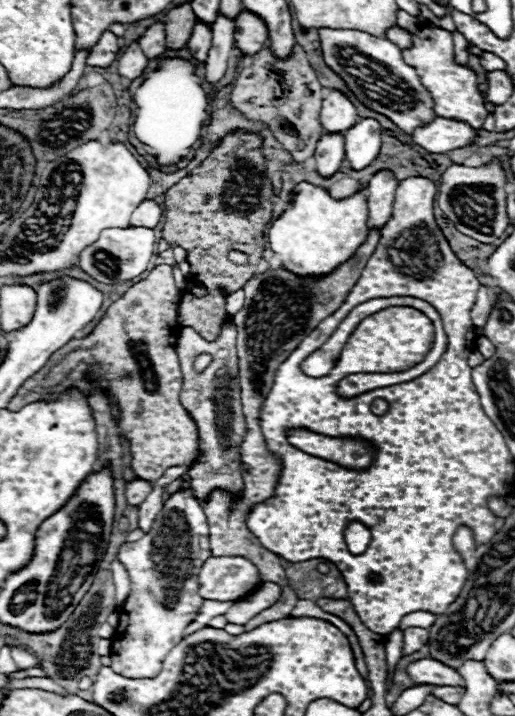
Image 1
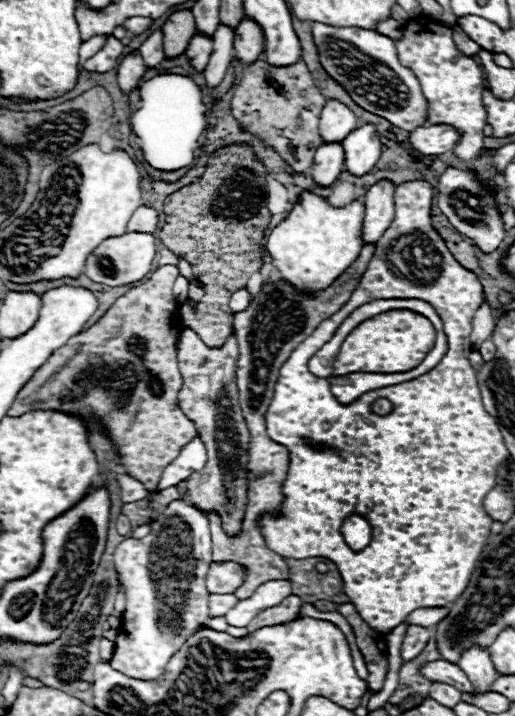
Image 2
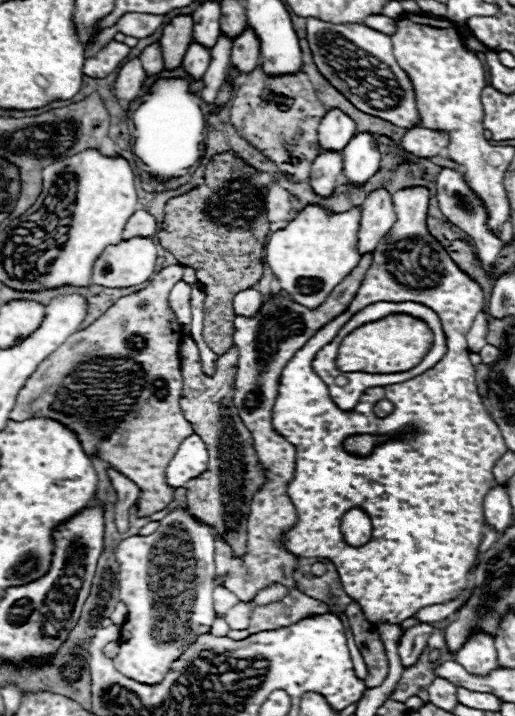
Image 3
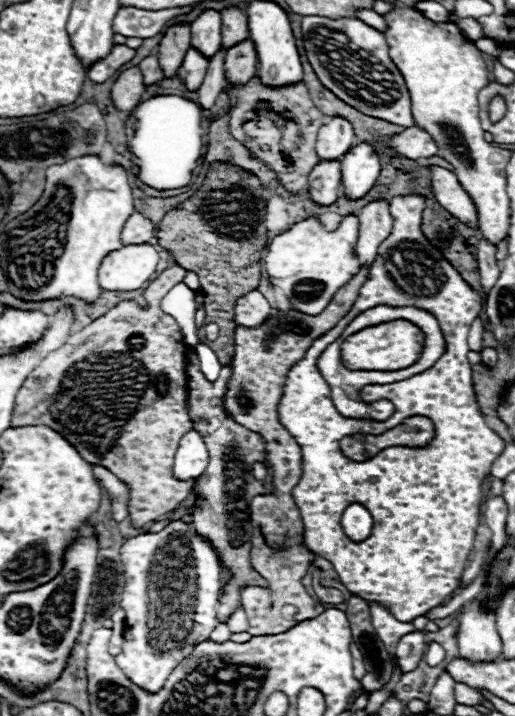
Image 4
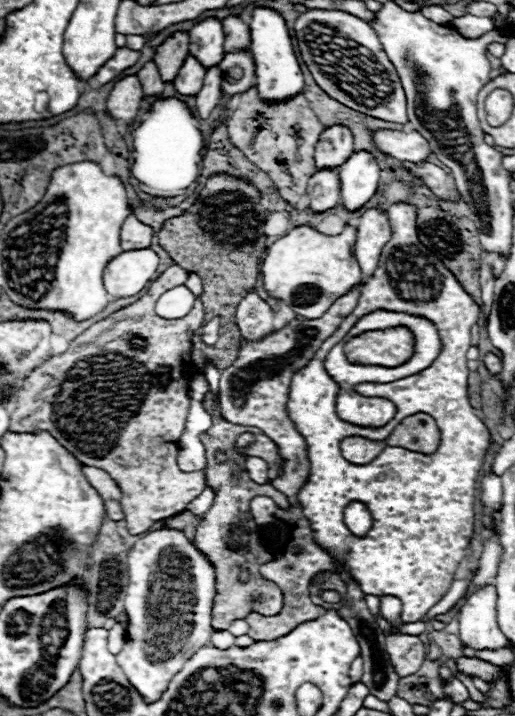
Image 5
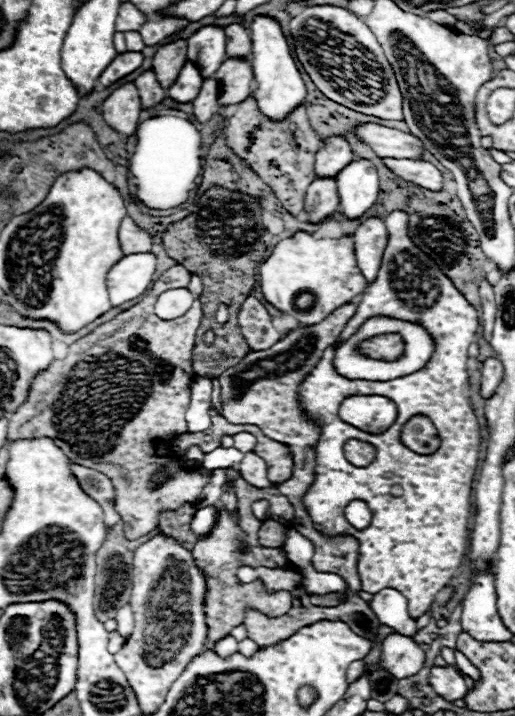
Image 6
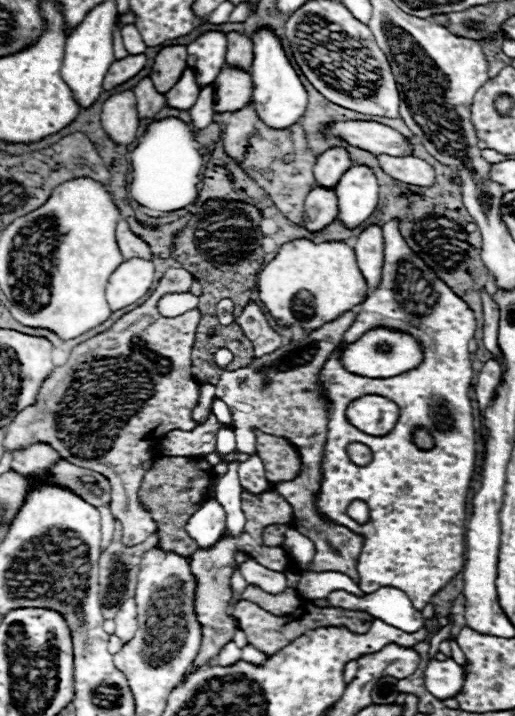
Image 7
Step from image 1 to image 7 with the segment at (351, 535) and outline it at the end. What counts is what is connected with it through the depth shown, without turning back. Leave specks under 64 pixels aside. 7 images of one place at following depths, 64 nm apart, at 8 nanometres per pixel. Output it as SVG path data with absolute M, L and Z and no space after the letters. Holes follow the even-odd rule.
M352 502L348 506L348 516L356 522L366 522L368 520L368 506L364 502Z

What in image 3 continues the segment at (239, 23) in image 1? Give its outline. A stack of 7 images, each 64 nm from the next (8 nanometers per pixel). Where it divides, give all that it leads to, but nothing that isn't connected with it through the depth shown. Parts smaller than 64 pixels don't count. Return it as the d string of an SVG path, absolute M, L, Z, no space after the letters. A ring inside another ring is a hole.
M246 26L244 32L234 38L230 64L240 72L250 72L260 64L260 40L250 26Z

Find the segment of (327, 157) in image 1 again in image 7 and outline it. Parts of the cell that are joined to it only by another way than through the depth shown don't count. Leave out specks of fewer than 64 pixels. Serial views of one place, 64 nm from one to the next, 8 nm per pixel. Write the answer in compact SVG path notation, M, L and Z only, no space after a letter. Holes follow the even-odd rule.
M314 186L304 204L304 226L312 232L322 230L338 216L338 198L334 188Z

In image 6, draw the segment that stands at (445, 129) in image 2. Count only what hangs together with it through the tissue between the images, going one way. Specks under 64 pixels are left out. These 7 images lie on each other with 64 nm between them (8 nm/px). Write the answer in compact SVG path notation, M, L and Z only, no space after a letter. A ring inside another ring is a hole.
M364 124L356 130L356 134L380 156L380 158L408 158L420 160L424 152L424 144L410 132L400 132L394 128Z

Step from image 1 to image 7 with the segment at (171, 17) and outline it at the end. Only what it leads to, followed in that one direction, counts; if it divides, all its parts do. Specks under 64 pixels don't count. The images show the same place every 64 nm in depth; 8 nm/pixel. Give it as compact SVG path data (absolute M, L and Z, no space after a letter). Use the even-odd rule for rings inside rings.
M180 44L166 46L156 54L150 78L156 90L166 94L176 84L176 80L180 80L184 70L186 70L186 46Z

